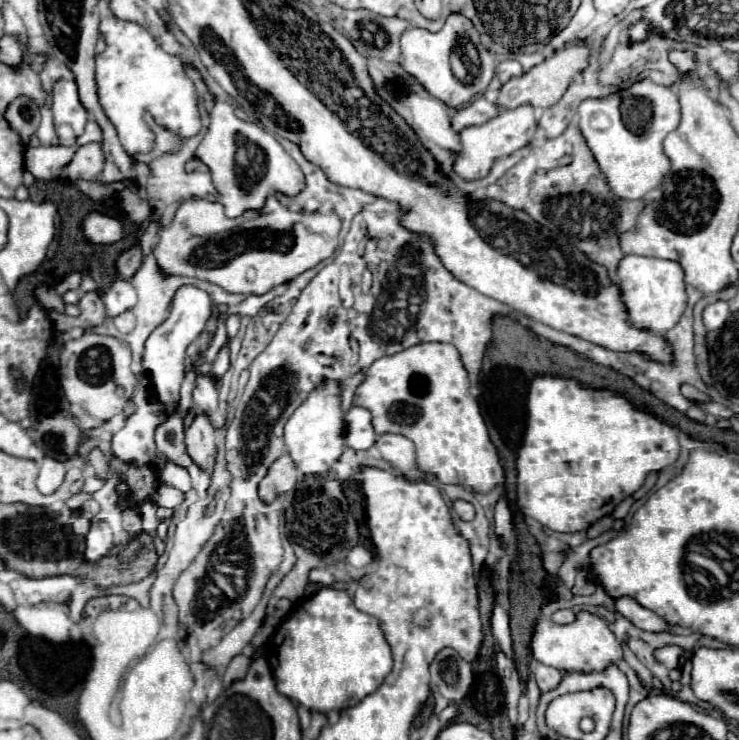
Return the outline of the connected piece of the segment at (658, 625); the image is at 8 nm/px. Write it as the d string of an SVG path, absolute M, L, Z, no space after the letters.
M617 598L615 606L617 606L619 614L623 614L629 622L633 622L641 630L647 630L647 632L669 632L669 624L661 616L657 616L655 612L639 606L631 598Z

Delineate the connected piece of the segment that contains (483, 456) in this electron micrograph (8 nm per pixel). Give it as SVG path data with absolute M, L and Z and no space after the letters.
M427 342L411 346L395 356L385 356L375 360L365 370L365 380L357 386L353 396L353 406L367 408L373 414L373 428L377 434L401 434L415 442L417 448L417 466L423 472L437 476L441 484L461 484L477 488L475 492L489 492L493 486L503 484L503 468L495 446L491 444L485 420L479 412L475 398L467 394L469 380L467 372L459 360L459 352L451 344Z

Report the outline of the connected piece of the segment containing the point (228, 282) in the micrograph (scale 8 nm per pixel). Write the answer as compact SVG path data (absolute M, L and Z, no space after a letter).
M275 196L267 200L263 212L245 212L235 220L223 214L219 202L191 198L179 206L171 228L161 230L155 258L169 274L207 280L229 294L261 296L329 258L337 248L339 230L341 220L335 212L309 216L291 212Z

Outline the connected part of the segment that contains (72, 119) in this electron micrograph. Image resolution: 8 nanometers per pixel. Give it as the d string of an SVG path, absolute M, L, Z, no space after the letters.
M67 80L55 82L51 112L53 112L59 144L75 146L75 140L83 134L87 122L87 110L77 98L75 82L67 82Z

